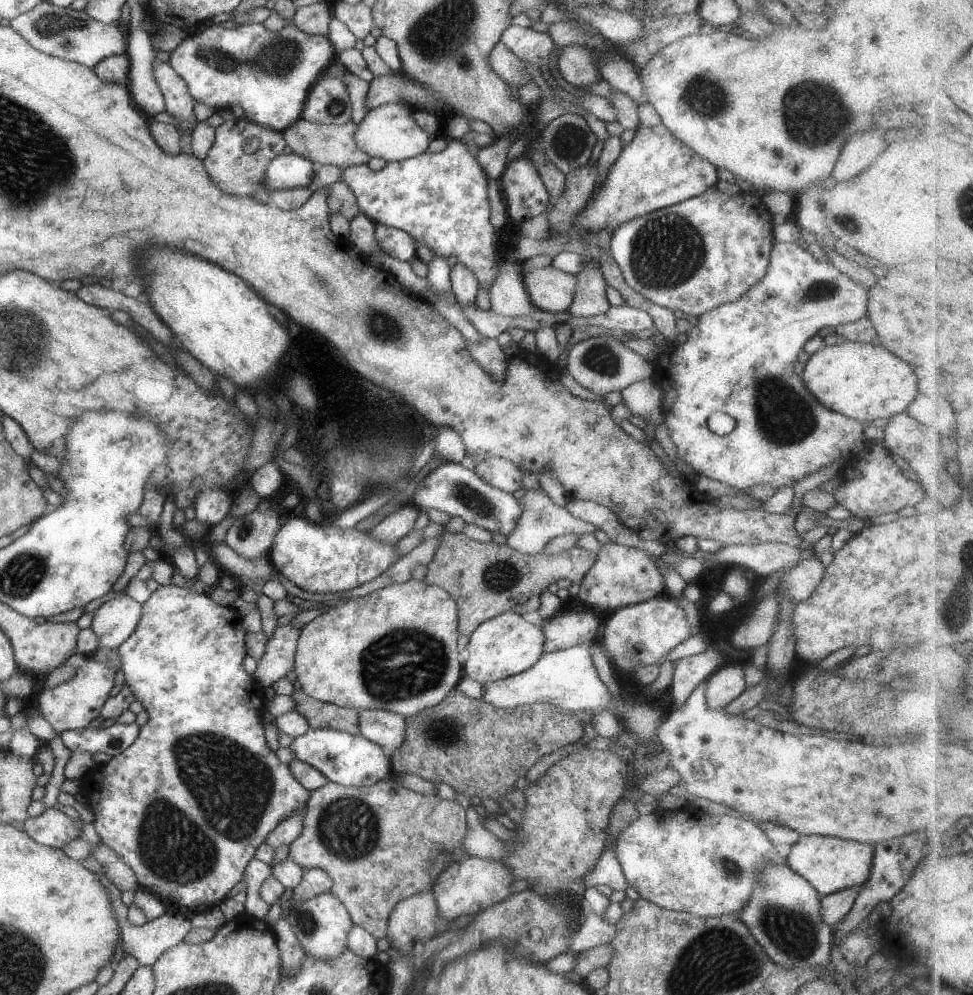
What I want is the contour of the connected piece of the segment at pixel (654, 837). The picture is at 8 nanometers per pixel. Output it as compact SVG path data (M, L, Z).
M657 808L650 814L640 814L638 818L634 819L634 822L630 823L630 826L626 827L626 830L622 830L620 838L616 840L615 855L620 861L622 872L626 877L629 886L632 886L640 897L650 901L658 906L683 913L690 913L700 918L718 918L726 914L739 913L743 906L746 906L748 900L750 900L750 894L754 890L754 884L756 884L756 876L758 876L758 870L762 870L766 864L786 864L786 858L778 852L775 844L770 842L767 834L762 832L762 828L755 822L744 820L743 818L734 818L734 816L726 815L710 815L704 814L702 816L689 815L684 809L676 811L667 811L662 808Z

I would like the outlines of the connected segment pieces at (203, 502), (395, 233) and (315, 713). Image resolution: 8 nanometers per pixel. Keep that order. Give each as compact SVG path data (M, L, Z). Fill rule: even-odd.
M203 490L195 496L193 507L196 510L196 520L210 527L217 525L226 517L233 503L230 494L222 490Z
M375 224L375 237L378 240L378 246L392 258L411 261L417 256L417 244L414 238L402 229Z
M302 690L292 694L298 711L310 724L310 729L328 728L360 735L359 711L356 708L341 707L332 703L316 700Z

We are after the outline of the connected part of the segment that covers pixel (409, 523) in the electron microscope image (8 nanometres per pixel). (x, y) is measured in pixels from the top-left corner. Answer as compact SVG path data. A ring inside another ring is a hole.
M406 503L389 516L386 516L379 524L373 527L369 533L374 540L380 539L384 544L396 545L414 528L414 522L418 518L421 509L413 503Z

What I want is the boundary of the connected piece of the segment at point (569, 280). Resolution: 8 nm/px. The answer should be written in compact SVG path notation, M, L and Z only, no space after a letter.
M551 266L523 274L524 288L530 302L541 311L559 313L569 310L574 302L578 278Z

